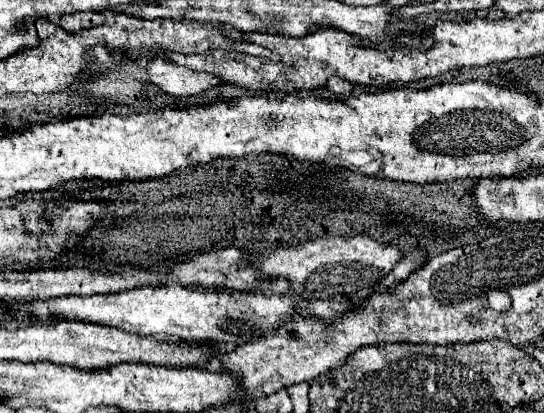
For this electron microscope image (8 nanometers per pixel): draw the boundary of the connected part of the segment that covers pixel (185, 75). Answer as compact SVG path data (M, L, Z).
M152 58L152 62L148 62L148 76L154 86L158 86L162 92L172 96L202 94L204 90L222 84L222 80L212 74L192 72L184 66L168 64L160 58Z

